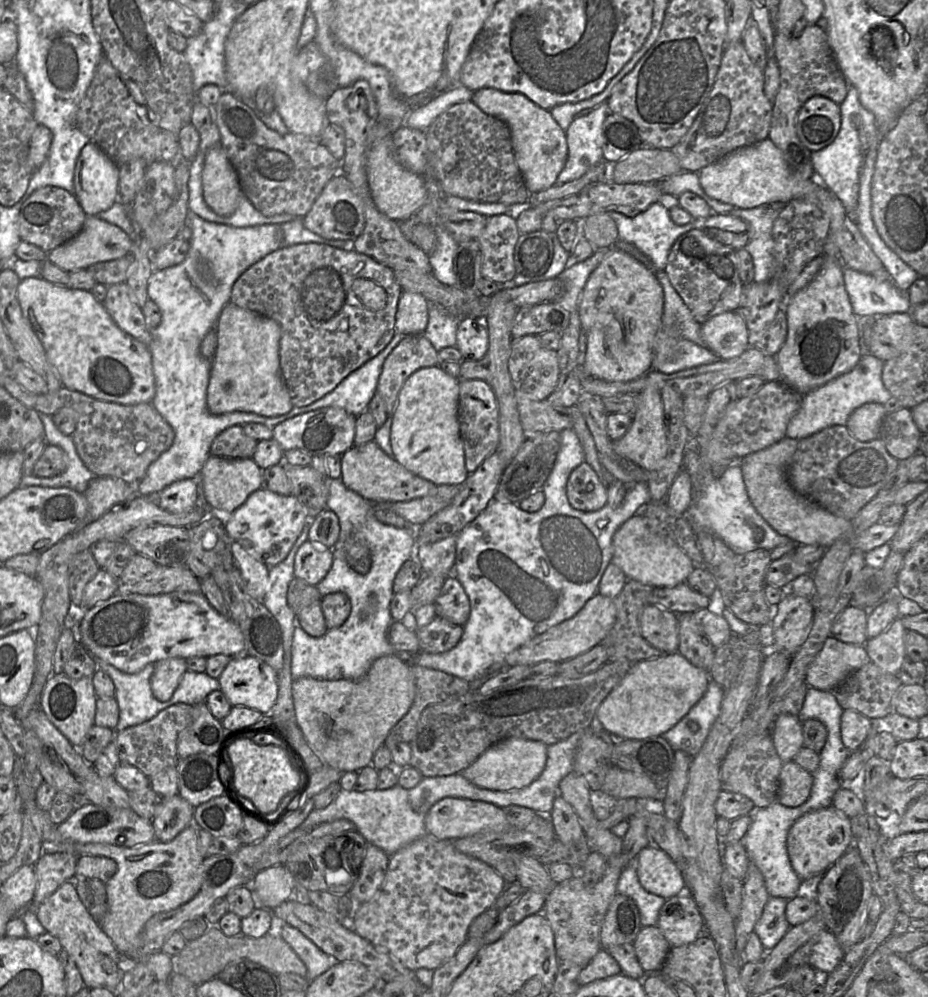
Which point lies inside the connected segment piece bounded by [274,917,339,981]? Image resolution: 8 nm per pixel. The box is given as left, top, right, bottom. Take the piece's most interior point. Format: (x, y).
(317, 962)

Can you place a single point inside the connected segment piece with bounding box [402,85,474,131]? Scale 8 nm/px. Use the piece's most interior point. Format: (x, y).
(421, 118)

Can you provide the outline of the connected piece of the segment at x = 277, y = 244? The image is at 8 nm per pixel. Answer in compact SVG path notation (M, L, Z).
M214 112L212 125L199 133L201 138L200 145L196 156L190 162L190 177L188 181L188 225L192 229L188 254L185 260L178 265L163 270L155 270L149 278L147 288L148 298L156 303L161 312L160 324L155 328L150 328L152 330L149 349L152 355L155 377L155 395L151 401L151 405L170 424L175 433L171 447L150 464L144 478L135 486L137 495L155 497L155 499L164 488L173 482L186 478L196 478L210 456L210 447L214 438L226 428L234 425L244 425L250 422L264 424L267 427L273 428L287 419L316 410L315 408L311 409L311 406L307 408L304 408L304 406L293 407L288 413L274 417L242 411L217 415L209 412L206 403L206 393L212 360L202 355L200 346L204 337L216 323L221 310L230 302L231 290L235 281L244 271L266 255L296 244L318 243L344 250L354 250L354 241L352 240L326 239L311 232L305 228L302 220L303 217L295 217L287 213L265 216L246 197L241 199L239 206L233 214L229 216L216 214L206 204L202 187L202 171L207 151L211 147L221 144Z

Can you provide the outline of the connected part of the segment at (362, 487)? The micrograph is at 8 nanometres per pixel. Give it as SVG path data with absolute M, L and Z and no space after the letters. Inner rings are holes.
M375 441L353 445L341 455L341 481L353 492L374 503L410 501L429 494L436 485L403 467L388 456Z

